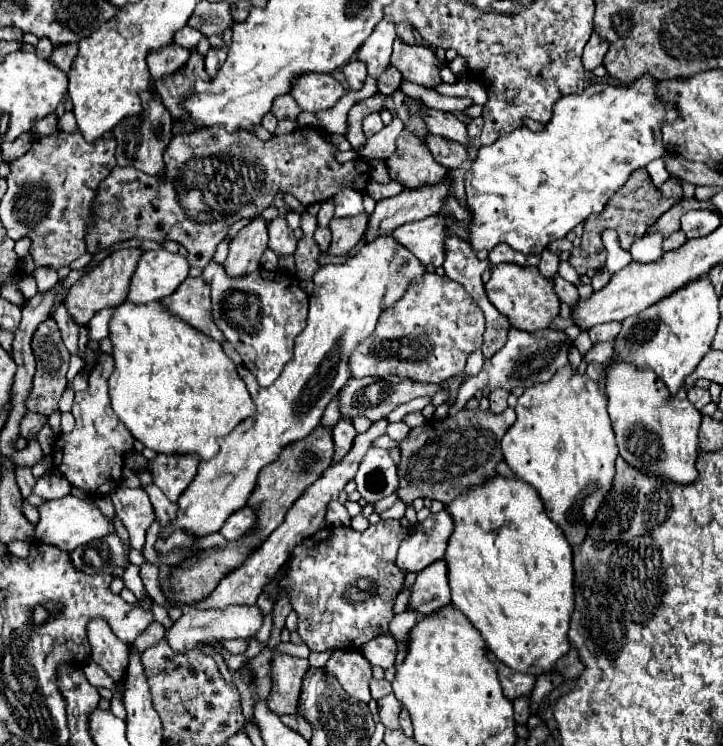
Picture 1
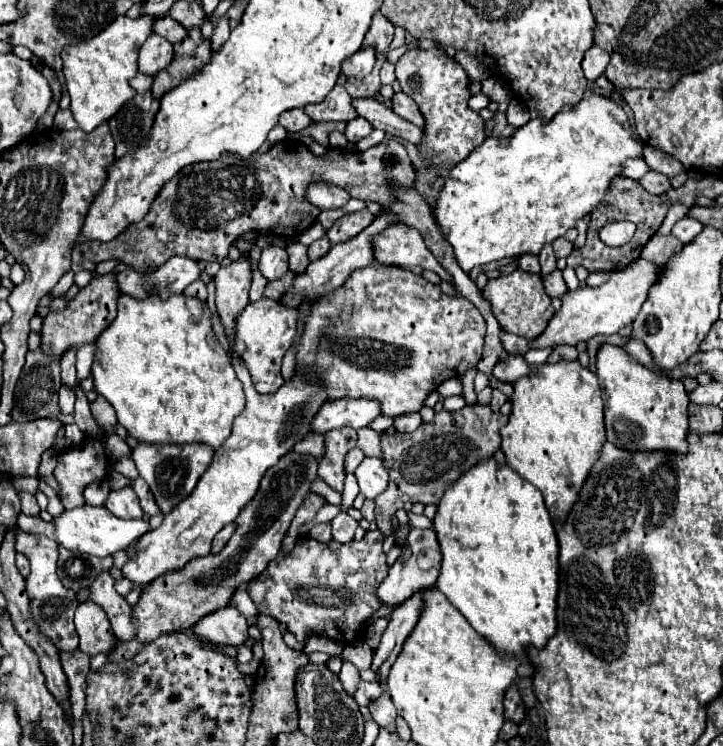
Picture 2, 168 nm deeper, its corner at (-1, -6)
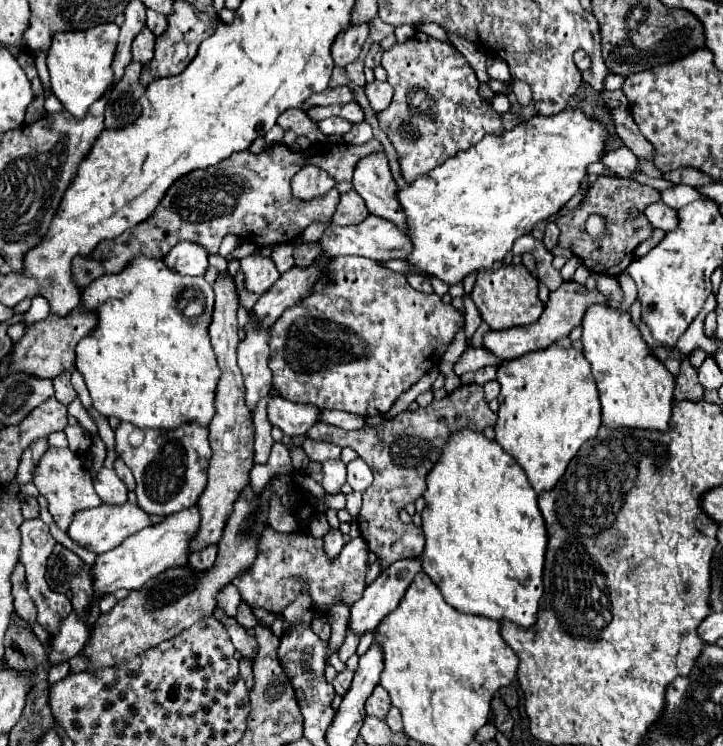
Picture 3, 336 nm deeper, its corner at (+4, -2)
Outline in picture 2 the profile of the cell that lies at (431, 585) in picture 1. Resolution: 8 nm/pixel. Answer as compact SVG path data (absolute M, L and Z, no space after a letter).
M418 591L416 595L406 599L406 603L400 603L392 613L390 623L382 635L382 641L374 651L374 661L372 661L372 669L380 675L380 681L386 681L388 671L396 661L398 653L402 651L406 637L412 633L414 625L418 623L422 609L424 609L424 591Z

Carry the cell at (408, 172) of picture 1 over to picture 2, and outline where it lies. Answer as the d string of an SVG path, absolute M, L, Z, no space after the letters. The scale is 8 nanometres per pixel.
M384 139L380 145L368 149L368 151L347 151L339 148L331 148L326 156L316 156L304 143L300 141L280 141L276 143L268 153L254 153L248 159L242 159L240 155L234 153L222 153L216 161L204 161L204 163L194 163L190 167L184 167L170 179L162 191L156 195L152 201L152 207L148 215L132 223L128 229L124 229L114 241L110 243L100 243L100 241L82 241L72 249L72 271L78 273L82 269L94 271L94 267L100 261L106 259L120 259L134 269L154 269L162 263L166 263L174 255L184 255L190 259L202 259L202 261L222 261L228 255L230 243L242 235L244 231L258 229L258 231L274 231L274 233L284 233L284 237L294 239L302 231L306 231L318 217L320 209L312 207L306 199L306 191L312 183L324 181L324 183L334 183L342 189L346 189L352 197L360 197L364 201L376 201L378 205L392 205L396 203L394 187L414 187L418 171L414 169L404 145L398 139Z

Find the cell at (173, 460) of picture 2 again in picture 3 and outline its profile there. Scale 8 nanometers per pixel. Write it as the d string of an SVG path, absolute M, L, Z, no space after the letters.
M131 423L117 425L115 449L135 475L137 505L149 515L171 515L193 507L207 485L207 467L211 459L207 427L201 427L199 423L183 423L173 431L145 431L145 439L139 447L129 445L127 437L131 431Z

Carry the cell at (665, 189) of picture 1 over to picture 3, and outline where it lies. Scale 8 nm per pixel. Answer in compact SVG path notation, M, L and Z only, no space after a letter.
M627 147L605 151L605 155L601 155L599 161L617 177L629 177L633 171L637 171L637 157Z

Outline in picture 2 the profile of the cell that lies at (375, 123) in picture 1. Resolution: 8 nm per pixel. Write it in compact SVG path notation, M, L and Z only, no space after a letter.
M356 117L356 119L352 119L348 125L346 125L346 139L348 141L352 141L352 143L358 143L360 139L364 139L364 137L368 137L370 133L372 133L372 125L364 119L364 117Z

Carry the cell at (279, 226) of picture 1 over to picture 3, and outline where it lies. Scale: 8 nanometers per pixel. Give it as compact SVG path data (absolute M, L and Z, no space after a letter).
M259 253L241 259L243 271L243 287L251 293L263 295L271 289L271 285L281 277L275 263L269 257L261 257Z

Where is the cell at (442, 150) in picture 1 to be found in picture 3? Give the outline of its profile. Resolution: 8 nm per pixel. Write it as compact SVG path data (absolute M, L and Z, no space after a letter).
M335 87L335 89L321 91L317 95L311 95L309 99L305 99L305 103L301 103L301 109L307 111L307 109L317 107L317 105L339 105L339 103L349 103L349 101L355 101L351 89Z

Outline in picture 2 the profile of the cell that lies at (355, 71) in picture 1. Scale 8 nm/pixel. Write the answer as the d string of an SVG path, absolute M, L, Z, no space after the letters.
M364 49L364 51L358 51L358 55L352 55L346 63L342 63L342 73L350 79L352 77L362 79L372 71L374 63L376 63L374 49Z

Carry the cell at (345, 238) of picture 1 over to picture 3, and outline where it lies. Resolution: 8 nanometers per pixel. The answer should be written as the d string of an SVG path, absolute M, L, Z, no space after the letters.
M351 189L347 193L341 193L341 201L337 205L337 211L333 215L333 225L357 225L369 215L363 199Z

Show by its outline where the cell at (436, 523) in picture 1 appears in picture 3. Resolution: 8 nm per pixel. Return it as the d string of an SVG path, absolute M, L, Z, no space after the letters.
M401 559L401 563L393 563L389 571L381 573L375 583L365 587L363 597L351 605L349 631L355 635L373 631L377 623L397 607L419 571L419 559Z

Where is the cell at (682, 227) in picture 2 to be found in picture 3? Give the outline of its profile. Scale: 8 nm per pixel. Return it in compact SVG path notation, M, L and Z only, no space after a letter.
M657 201L657 203L651 203L645 207L645 217L647 221L657 227L657 229L663 229L663 231L673 231L673 227L677 227L677 211L667 207L665 203Z

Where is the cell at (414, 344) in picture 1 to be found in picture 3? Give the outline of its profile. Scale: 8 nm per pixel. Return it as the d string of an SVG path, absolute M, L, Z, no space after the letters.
M337 257L333 259L325 273L317 279L317 283L313 285L311 293L301 299L297 305L289 307L279 319L277 323L271 327L271 337L269 337L269 369L273 373L273 389L287 401L295 401L295 403L311 403L319 409L339 409L339 411L347 411L347 413L355 413L361 417L373 417L373 415L385 415L391 405L395 403L395 399L407 391L413 383L417 383L431 367L435 367L441 359L441 355L445 353L447 345L453 341L455 333L459 331L459 327L463 325L463 315L453 309L453 305L445 305L435 293L425 295L415 291L405 275L389 271L385 267L381 267L377 261L365 259L365 257Z

